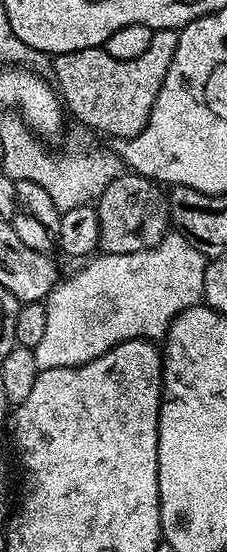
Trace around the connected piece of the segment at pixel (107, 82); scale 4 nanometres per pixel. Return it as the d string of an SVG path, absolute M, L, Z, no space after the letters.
M154 30L146 49L131 59L121 59L104 46L63 52L53 58L53 75L64 108L83 125L124 141L135 138L148 125L153 103L177 51L179 32Z

